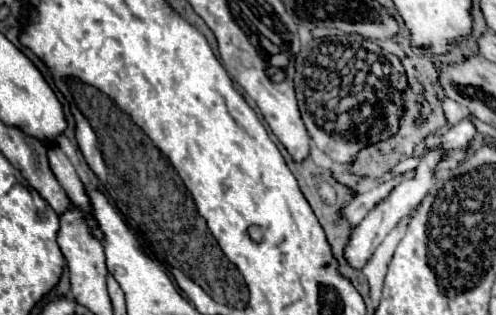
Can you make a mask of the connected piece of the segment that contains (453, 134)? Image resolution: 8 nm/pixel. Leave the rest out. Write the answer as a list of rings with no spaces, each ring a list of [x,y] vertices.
[[[461,121],[459,125],[455,125],[455,127],[451,127],[445,135],[441,135],[441,137],[427,137],[427,145],[425,145],[425,149],[429,149],[429,147],[433,147],[433,145],[445,145],[445,147],[463,147],[463,145],[467,145],[471,139],[473,139],[473,135],[475,135],[475,127],[473,127],[473,123],[471,121]]]

